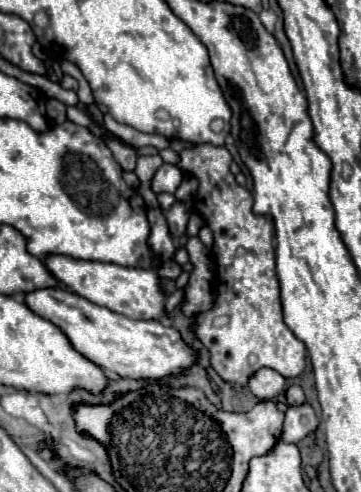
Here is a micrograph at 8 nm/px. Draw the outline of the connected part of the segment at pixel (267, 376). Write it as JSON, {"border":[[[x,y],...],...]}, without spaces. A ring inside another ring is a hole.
{"border":[[[261,368],[249,376],[247,388],[261,400],[273,400],[283,392],[285,378],[271,368]]]}

